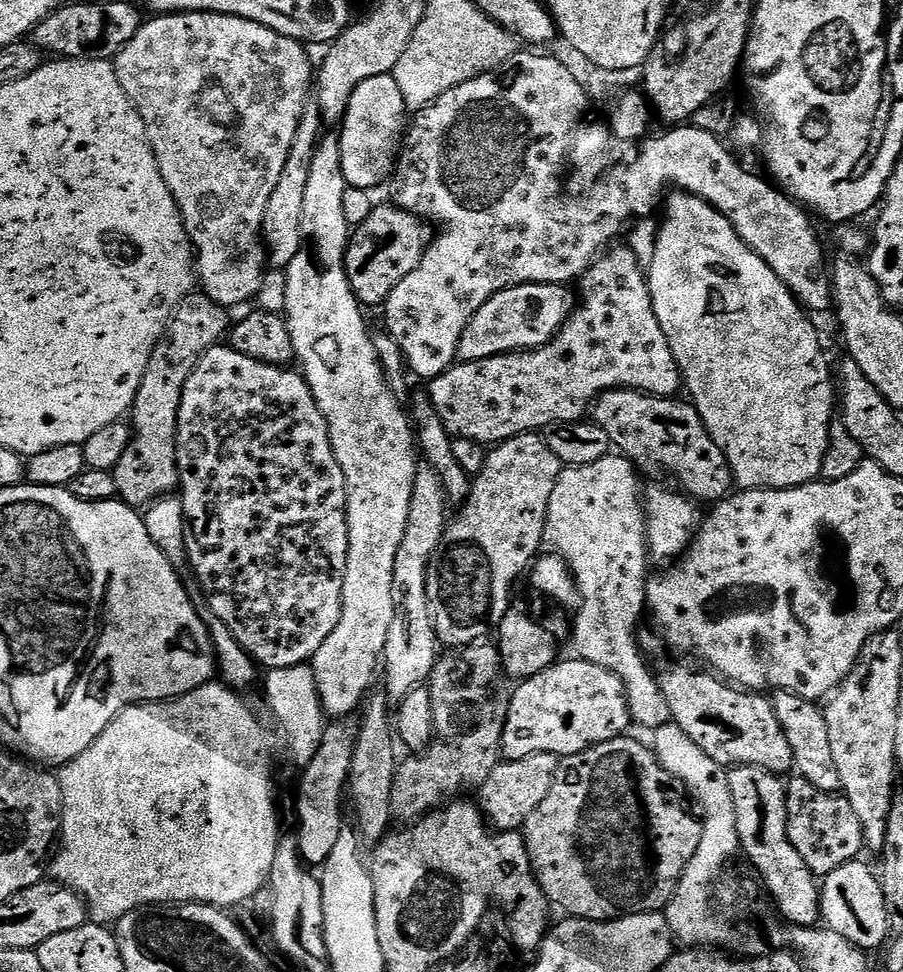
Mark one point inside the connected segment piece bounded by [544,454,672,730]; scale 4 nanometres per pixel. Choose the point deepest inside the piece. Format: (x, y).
(595, 522)

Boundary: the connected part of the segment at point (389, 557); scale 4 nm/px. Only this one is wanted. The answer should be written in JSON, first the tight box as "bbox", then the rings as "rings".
{"bbox":[283,134,418,718],"rings":[[[327,134],[319,137],[316,145],[316,153],[310,162],[310,179],[306,181],[306,195],[302,202],[302,226],[300,227],[300,249],[294,258],[289,262],[284,276],[284,309],[283,315],[288,321],[290,338],[292,339],[292,350],[295,359],[300,360],[299,367],[302,375],[307,380],[313,398],[316,399],[318,410],[328,423],[328,433],[332,439],[334,458],[338,458],[338,466],[342,466],[344,481],[348,487],[348,557],[346,558],[346,578],[342,582],[342,614],[338,626],[334,626],[334,634],[322,642],[322,646],[312,657],[310,663],[316,675],[316,689],[320,691],[321,705],[329,717],[348,718],[352,711],[361,707],[362,701],[369,695],[368,687],[372,684],[372,675],[377,675],[378,665],[381,663],[386,646],[386,634],[390,634],[390,622],[394,622],[394,594],[392,593],[394,578],[394,558],[398,554],[398,546],[402,544],[402,534],[406,530],[406,522],[410,512],[410,498],[414,490],[414,478],[418,467],[418,452],[414,447],[414,432],[410,427],[410,416],[407,411],[400,409],[397,393],[393,392],[384,374],[384,367],[380,365],[380,359],[376,353],[376,346],[372,334],[368,334],[368,324],[364,321],[362,305],[352,293],[352,287],[348,281],[348,271],[344,269],[344,259],[348,253],[348,241],[350,239],[350,226],[346,222],[346,214],[342,210],[342,198],[348,189],[348,183],[342,174],[342,150],[340,149],[339,135]]]}

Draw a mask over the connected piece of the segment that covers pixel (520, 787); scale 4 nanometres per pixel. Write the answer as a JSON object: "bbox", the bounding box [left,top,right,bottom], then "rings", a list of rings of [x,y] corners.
{"bbox":[478,754,558,832],"rings":[[[534,754],[521,760],[504,760],[490,770],[490,778],[479,788],[478,807],[485,820],[497,832],[515,832],[523,829],[524,824],[542,806],[542,798],[550,794],[550,786],[556,777],[558,758],[550,754]]]}

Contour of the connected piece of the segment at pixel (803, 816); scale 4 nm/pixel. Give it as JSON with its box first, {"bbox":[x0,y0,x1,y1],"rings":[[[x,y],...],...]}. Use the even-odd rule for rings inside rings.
{"bbox":[786,775,865,878],"rings":[[[797,775],[796,780],[788,780],[786,784],[786,830],[794,850],[802,854],[802,858],[808,864],[808,869],[818,878],[829,876],[838,866],[857,859],[860,851],[865,851],[864,831],[862,822],[858,822],[858,814],[854,814],[854,806],[850,806],[847,796],[826,790],[818,790],[806,779]]]}

